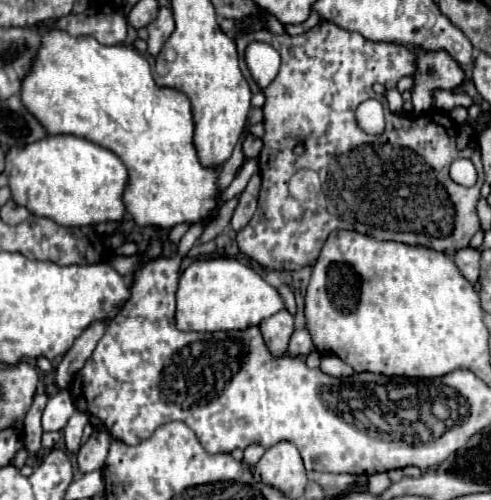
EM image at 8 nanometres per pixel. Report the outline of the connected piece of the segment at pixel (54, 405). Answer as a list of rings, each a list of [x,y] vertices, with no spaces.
[[[59,391],[49,399],[43,411],[43,431],[61,431],[73,413],[75,405],[69,391]]]

